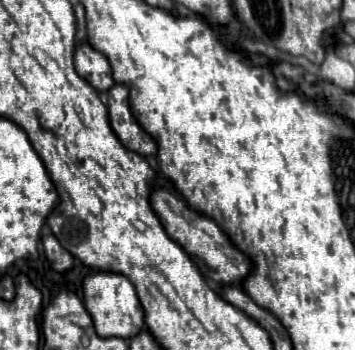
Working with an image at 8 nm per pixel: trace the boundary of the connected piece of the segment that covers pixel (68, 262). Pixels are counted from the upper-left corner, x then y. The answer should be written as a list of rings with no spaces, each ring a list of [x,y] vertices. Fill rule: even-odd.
[[[52,234],[42,238],[42,246],[44,246],[44,254],[46,254],[50,266],[52,266],[56,272],[66,272],[66,270],[72,268],[72,262],[74,262],[72,254],[66,252]]]

